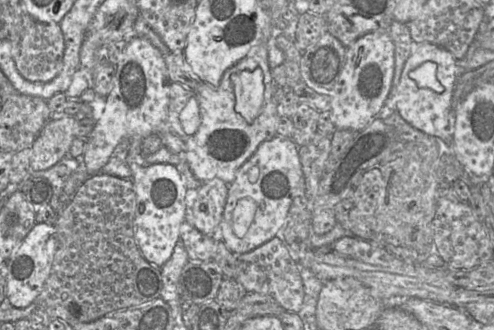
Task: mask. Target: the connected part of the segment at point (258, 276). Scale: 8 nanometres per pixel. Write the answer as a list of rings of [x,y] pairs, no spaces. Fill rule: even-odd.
[[[275,236],[254,250],[237,255],[236,282],[244,293],[268,295],[285,311],[298,313],[304,299],[300,267],[281,236]]]

